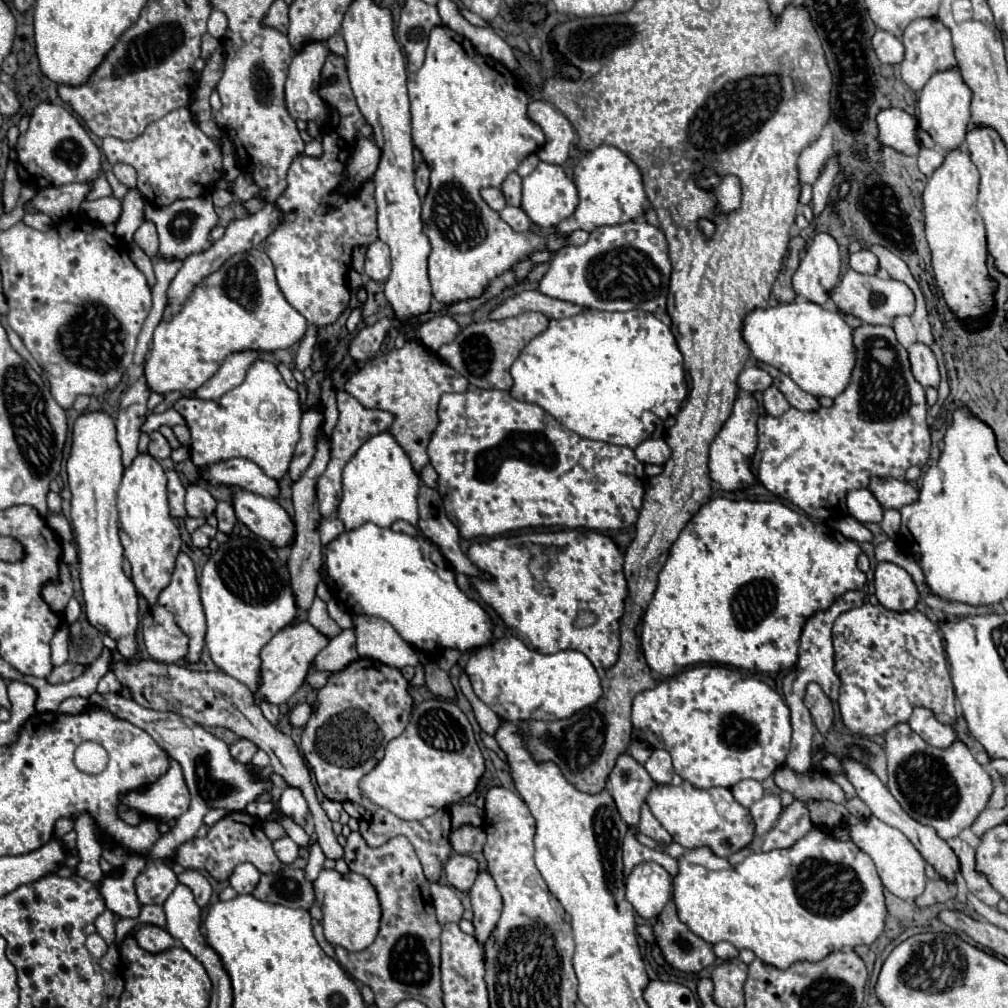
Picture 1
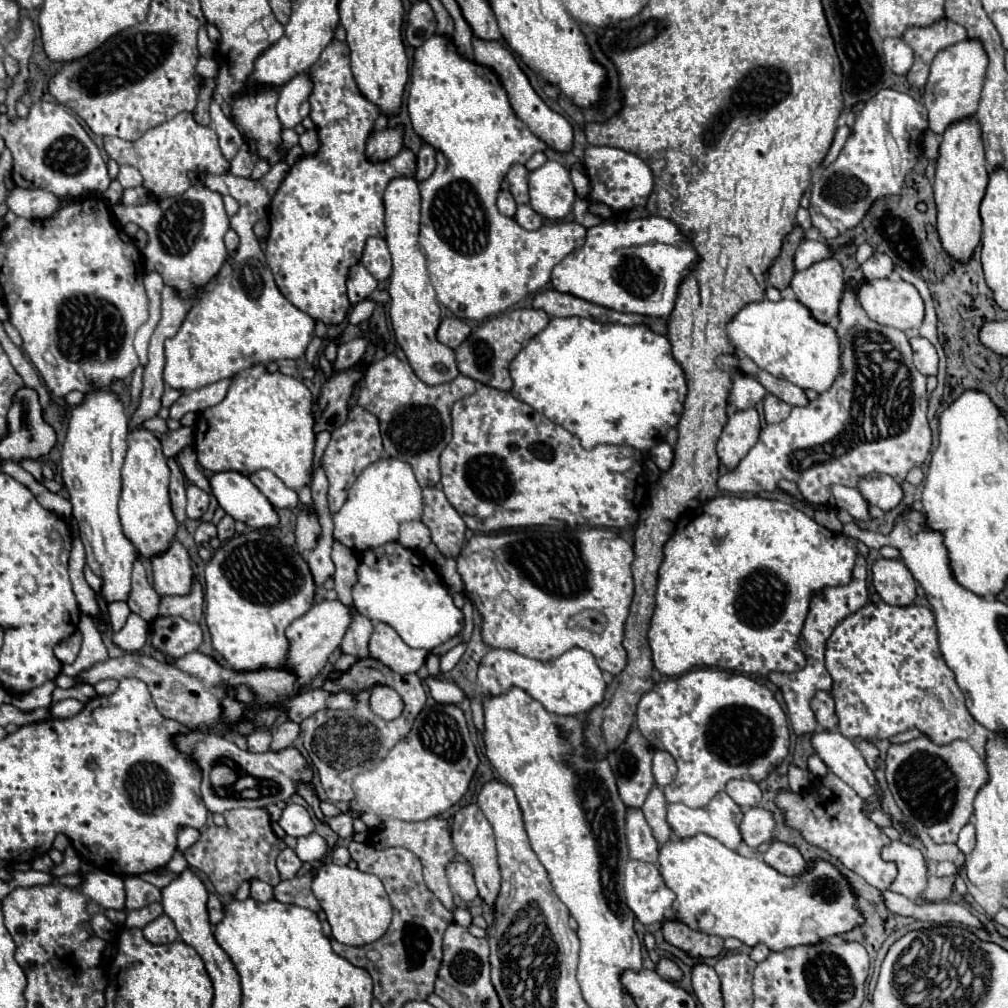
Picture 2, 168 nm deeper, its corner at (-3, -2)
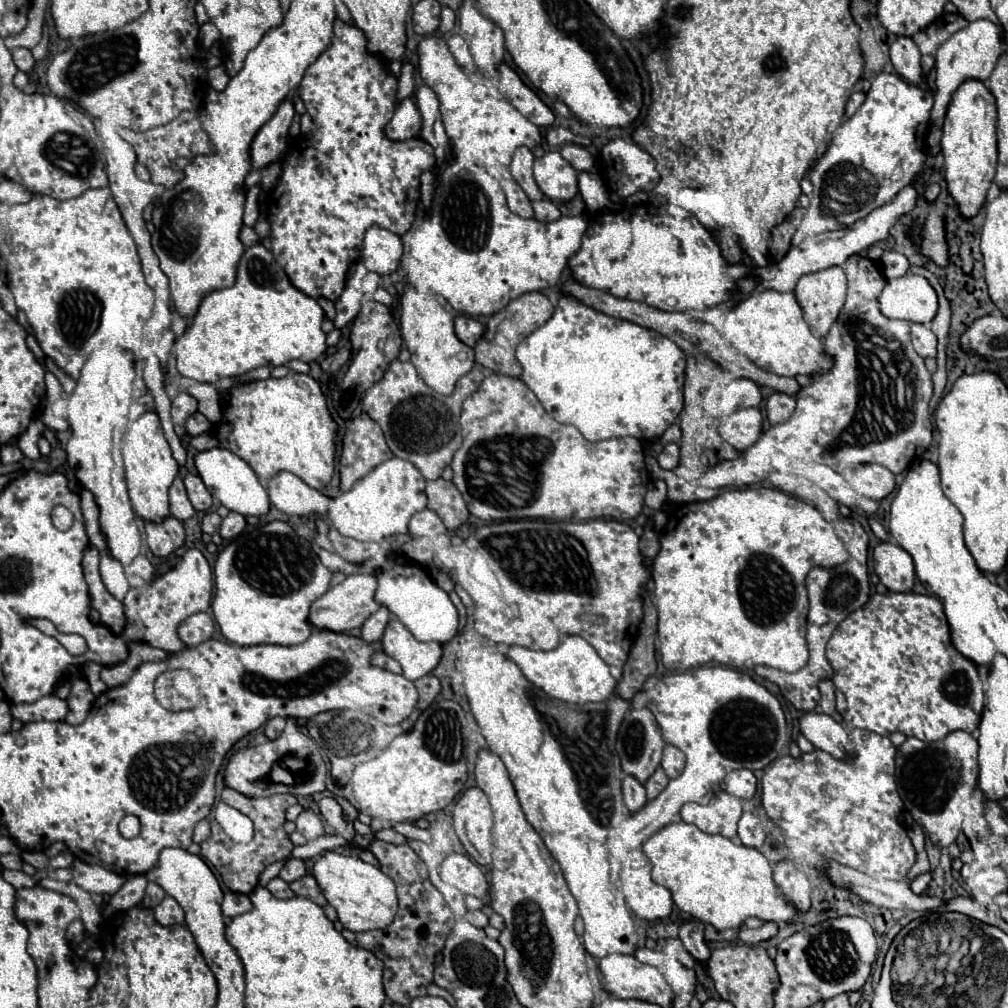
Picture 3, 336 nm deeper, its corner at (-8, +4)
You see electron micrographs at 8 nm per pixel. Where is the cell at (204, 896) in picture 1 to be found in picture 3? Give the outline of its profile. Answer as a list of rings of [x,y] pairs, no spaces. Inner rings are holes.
[[[228,891],[224,895],[224,901],[222,901],[222,915],[224,917],[232,919],[236,915],[242,915],[242,913],[250,911],[250,909],[252,909],[252,903],[250,903],[250,899],[246,895],[234,893],[234,891]]]

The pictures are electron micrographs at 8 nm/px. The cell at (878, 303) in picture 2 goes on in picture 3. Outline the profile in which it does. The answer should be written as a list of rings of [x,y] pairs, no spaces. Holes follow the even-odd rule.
[[[914,273],[890,279],[878,295],[880,311],[890,319],[906,319],[910,323],[928,325],[938,309],[932,285]]]

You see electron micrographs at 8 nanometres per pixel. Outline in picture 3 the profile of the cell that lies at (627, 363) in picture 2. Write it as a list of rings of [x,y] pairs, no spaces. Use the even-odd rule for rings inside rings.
[[[560,297],[550,321],[518,345],[516,359],[522,365],[522,381],[534,391],[546,413],[558,423],[574,425],[588,441],[626,435],[644,441],[656,439],[668,423],[672,425],[678,419],[684,407],[686,353],[674,341],[636,323],[598,313],[572,297]]]

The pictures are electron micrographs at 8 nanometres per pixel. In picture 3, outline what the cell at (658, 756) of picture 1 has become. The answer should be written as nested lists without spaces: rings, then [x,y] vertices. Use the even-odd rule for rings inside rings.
[[[666,745],[664,747],[664,757],[662,757],[662,769],[666,771],[666,775],[670,779],[678,777],[682,773],[684,765],[686,765],[684,753],[678,747],[674,747],[674,745]]]

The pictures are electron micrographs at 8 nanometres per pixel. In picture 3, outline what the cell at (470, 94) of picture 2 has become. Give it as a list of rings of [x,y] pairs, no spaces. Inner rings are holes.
[[[428,35],[420,41],[418,71],[420,71],[424,85],[428,85],[440,101],[442,123],[444,123],[446,135],[452,145],[452,159],[448,161],[446,169],[436,175],[438,185],[434,189],[434,199],[432,199],[430,211],[422,217],[420,227],[408,230],[401,237],[403,255],[400,272],[405,279],[394,284],[398,293],[401,293],[400,297],[404,293],[403,287],[412,283],[420,293],[428,297],[438,297],[444,309],[452,315],[453,323],[456,314],[486,317],[486,315],[492,315],[504,309],[512,299],[524,293],[554,287],[568,263],[568,257],[580,249],[582,235],[588,229],[586,219],[584,217],[560,217],[558,221],[552,221],[552,223],[540,223],[536,219],[524,219],[512,213],[506,207],[506,197],[504,197],[500,183],[486,171],[486,167],[476,163],[476,161],[494,161],[494,163],[508,167],[518,147],[524,145],[528,149],[534,149],[542,145],[540,129],[534,123],[530,123],[524,115],[520,115],[509,101],[500,97],[501,93],[498,91],[497,84],[492,83],[484,73],[480,73],[476,63],[472,71],[462,69],[452,57],[448,43],[442,37],[434,39],[434,35]]]

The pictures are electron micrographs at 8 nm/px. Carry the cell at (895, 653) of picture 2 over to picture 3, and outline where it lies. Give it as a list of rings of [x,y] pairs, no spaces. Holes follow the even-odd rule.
[[[918,593],[874,595],[864,607],[848,615],[832,633],[826,645],[826,657],[834,669],[836,709],[852,729],[866,729],[878,735],[894,731],[922,741],[940,741],[954,731],[972,733],[982,719],[984,683],[972,661],[964,659],[950,641],[950,627],[936,597]]]

